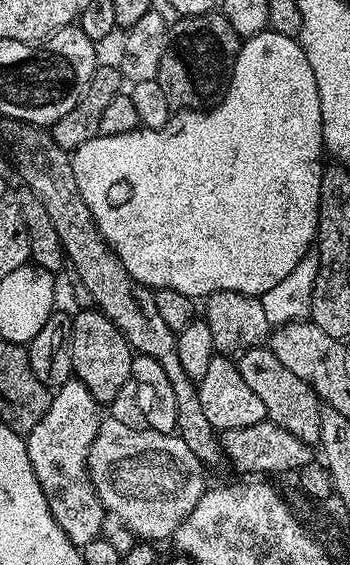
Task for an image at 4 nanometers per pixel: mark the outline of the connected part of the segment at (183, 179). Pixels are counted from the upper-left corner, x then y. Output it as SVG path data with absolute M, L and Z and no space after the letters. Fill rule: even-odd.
M266 29L257 35L248 36L242 42L233 73L216 105L208 109L178 110L170 114L168 127L141 127L131 133L96 135L91 141L79 145L77 150L72 152L71 158L77 191L83 197L83 201L87 201L87 209L91 209L99 233L105 238L109 248L117 254L123 269L127 269L134 284L145 289L175 289L175 293L189 295L197 301L202 297L214 295L216 291L234 291L259 297L267 293L267 289L279 285L279 281L283 281L295 269L295 265L303 260L317 238L317 214L323 167L321 155L323 156L321 110L315 73L311 65L307 65L307 57L294 36Z

